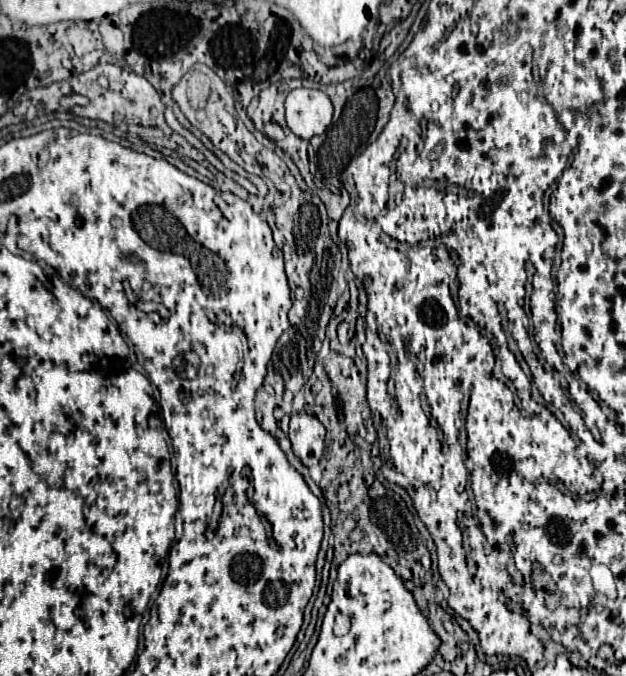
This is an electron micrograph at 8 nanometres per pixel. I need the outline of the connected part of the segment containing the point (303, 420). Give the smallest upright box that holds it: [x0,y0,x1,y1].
[290,414,324,466]

